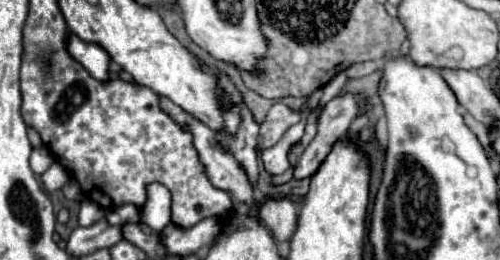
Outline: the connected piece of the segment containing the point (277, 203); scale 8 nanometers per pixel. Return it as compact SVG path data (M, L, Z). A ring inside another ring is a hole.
M266 198L258 208L258 216L278 242L288 242L290 232L298 226L298 210L288 198Z

